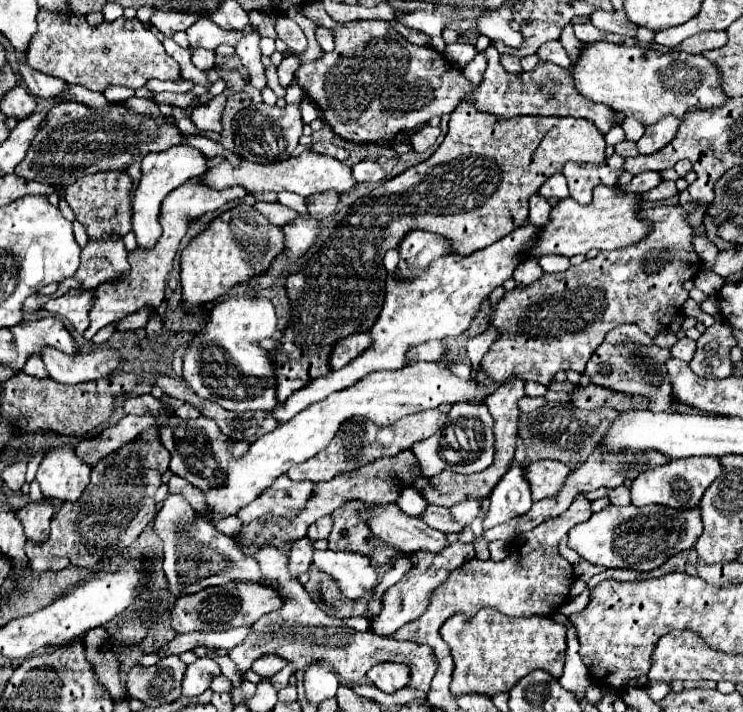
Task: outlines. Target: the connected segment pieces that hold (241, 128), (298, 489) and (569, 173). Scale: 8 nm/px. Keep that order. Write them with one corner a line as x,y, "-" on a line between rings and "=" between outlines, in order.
250,105
248,109
236,113
232,121
234,129
234,143
236,153
252,163
278,163
292,155
302,135
302,115
298,105
280,107
264,107
264,105
=
288,475
278,477
274,481
272,489
266,489
262,497
258,497
258,503
250,503
242,513
238,513
238,519
242,523
250,523
254,519
266,519
266,517
290,517
306,505
310,499
310,493
314,489
314,483
310,481
290,481
=
620,155
606,157
602,163
574,163
568,161
562,169
562,175
568,179
570,197
580,205
592,201
592,189
596,185
616,185
622,175
624,159

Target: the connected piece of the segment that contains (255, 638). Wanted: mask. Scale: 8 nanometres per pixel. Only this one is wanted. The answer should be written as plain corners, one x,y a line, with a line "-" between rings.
270,545
262,547
256,553
256,561
260,563
262,573
280,585
280,591
284,593
284,607
270,615
264,615
258,623
254,623
250,627
250,635
240,645
236,645
234,649
228,651
228,657
236,663
236,669
242,679
244,679
246,671
252,669
252,663
264,655
278,655
278,657
290,661
296,671
306,667
312,661
324,659
334,667
334,671
340,677
344,677
350,683
360,683
360,679
370,671
370,667
384,663
384,661
392,661
392,663
404,663
410,667
411,676
408,687
428,692
430,681
438,669
438,663
436,663
430,647
414,645
408,641
396,641
390,637
380,637
372,631
360,633
360,631
346,627
342,623
342,619
326,615
310,599
310,595
300,585
300,581
292,581
290,573
286,571
288,557
282,551
272,549

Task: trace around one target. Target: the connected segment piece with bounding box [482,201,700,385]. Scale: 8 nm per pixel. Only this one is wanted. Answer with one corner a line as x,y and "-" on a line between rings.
690,201
686,205
672,207
654,207
644,211
644,219
654,223
652,233
648,233
640,243
628,245
626,249
616,251
600,251
594,259
584,261
578,267
570,267
564,273
544,273
538,281
524,289
514,289
502,297
502,301
494,309
494,317
490,321
492,327
498,327
502,335
492,343
490,351
482,359
482,371
492,381
506,381
510,377
526,377
526,381
536,381
548,385
558,371
578,371
584,373
586,361
590,353
604,341
606,333
624,325
634,323
646,335
656,337
664,331
672,317
680,313
682,303
689,298
689,292
682,289
682,283
690,279
700,267
700,257
694,251
692,239
696,231
686,221
686,215
696,209
696,203

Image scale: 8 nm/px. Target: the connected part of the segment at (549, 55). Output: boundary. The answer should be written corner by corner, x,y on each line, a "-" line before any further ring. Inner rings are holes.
550,41
542,47
542,51
536,53
540,57
540,61
552,61
560,67
570,67
570,57
566,53
566,49
560,45
560,41

